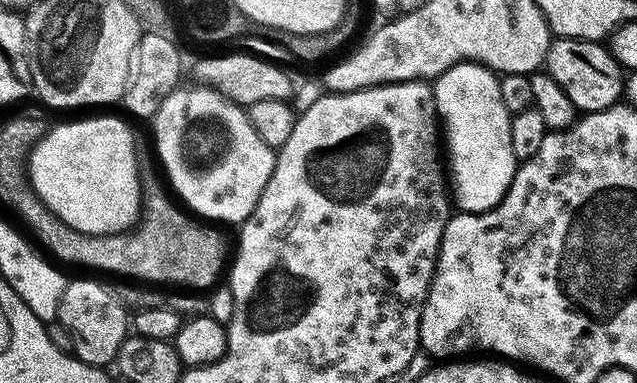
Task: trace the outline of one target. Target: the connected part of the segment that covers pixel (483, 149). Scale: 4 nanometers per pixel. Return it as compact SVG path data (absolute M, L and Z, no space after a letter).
M460 62L457 66L451 66L446 72L442 72L434 79L432 86L432 99L436 101L436 113L439 121L442 123L442 134L446 139L446 162L450 167L450 194L456 202L461 211L465 214L481 214L487 210L493 210L496 205L501 202L506 196L506 192L510 188L512 178L516 174L516 167L518 161L514 152L511 151L511 122L513 115L508 112L506 105L503 104L502 92L500 91L501 79L497 77L493 71L489 70L487 66L479 66L477 62Z

